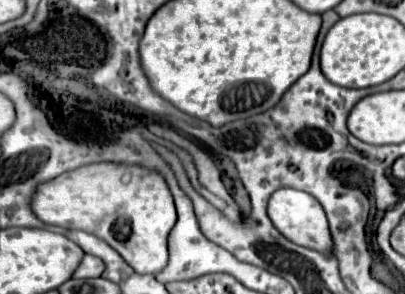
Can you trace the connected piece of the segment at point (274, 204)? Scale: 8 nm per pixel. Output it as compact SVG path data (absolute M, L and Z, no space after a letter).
M282 187L282 189L274 191L268 201L268 217L272 219L274 227L290 241L310 247L310 249L318 249L322 253L330 253L332 239L330 239L330 231L328 231L328 221L326 221L322 205L310 193L290 189L290 187Z

